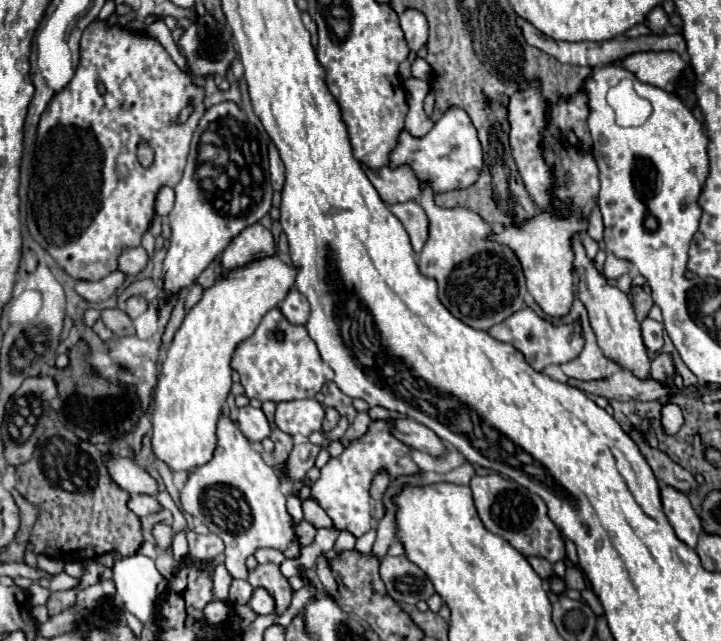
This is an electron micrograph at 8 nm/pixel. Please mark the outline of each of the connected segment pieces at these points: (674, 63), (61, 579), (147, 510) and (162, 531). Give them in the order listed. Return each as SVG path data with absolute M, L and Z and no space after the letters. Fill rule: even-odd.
M640 52L618 62L618 66L634 72L638 80L666 92L674 92L682 72L686 72L686 78L690 82L694 82L692 68L676 52Z
M60 572L60 574L54 574L52 576L50 590L68 590L68 588L76 586L76 582L78 582L78 578L72 578L66 572Z
M136 494L128 500L128 508L136 516L146 516L158 510L158 500L154 500L154 496L148 496L148 494Z
M158 522L158 524L152 526L152 536L154 536L154 540L156 540L156 550L160 550L160 552L170 550L172 540L174 540L174 530L172 530L172 526L168 526L168 524L164 524L164 522Z

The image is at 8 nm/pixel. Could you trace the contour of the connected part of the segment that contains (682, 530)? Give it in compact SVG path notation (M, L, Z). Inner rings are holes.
M662 486L660 490L662 494L662 506L664 506L664 514L668 516L676 536L690 548L696 548L698 538L702 534L702 522L698 518L698 514L692 510L688 498L670 488L670 486Z

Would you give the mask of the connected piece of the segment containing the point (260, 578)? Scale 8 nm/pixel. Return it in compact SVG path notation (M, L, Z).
M258 564L254 572L250 572L248 582L254 588L266 588L274 598L274 614L284 614L292 602L294 590L288 584L288 578L280 572L278 564Z

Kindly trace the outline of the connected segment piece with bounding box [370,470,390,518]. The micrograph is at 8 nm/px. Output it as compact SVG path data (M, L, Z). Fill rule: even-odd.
M380 470L380 472L374 476L374 480L372 480L370 494L372 494L372 498L376 500L376 516L378 516L378 518L382 516L382 494L384 494L388 482L390 482L390 478L388 478L386 470Z

